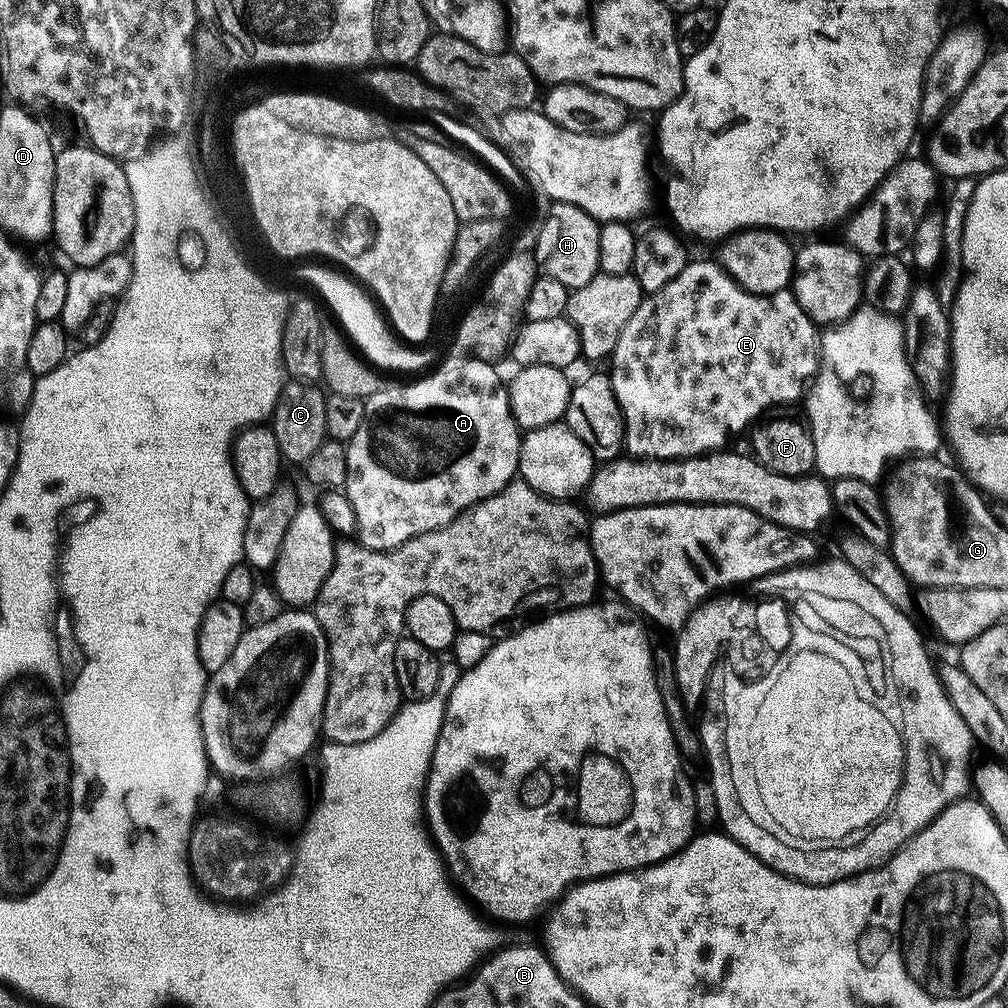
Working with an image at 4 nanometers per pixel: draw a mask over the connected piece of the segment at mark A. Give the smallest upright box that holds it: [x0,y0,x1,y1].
[342,358,522,552]

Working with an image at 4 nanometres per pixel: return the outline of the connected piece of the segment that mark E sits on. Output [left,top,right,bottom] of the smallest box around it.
[610,259,822,460]

